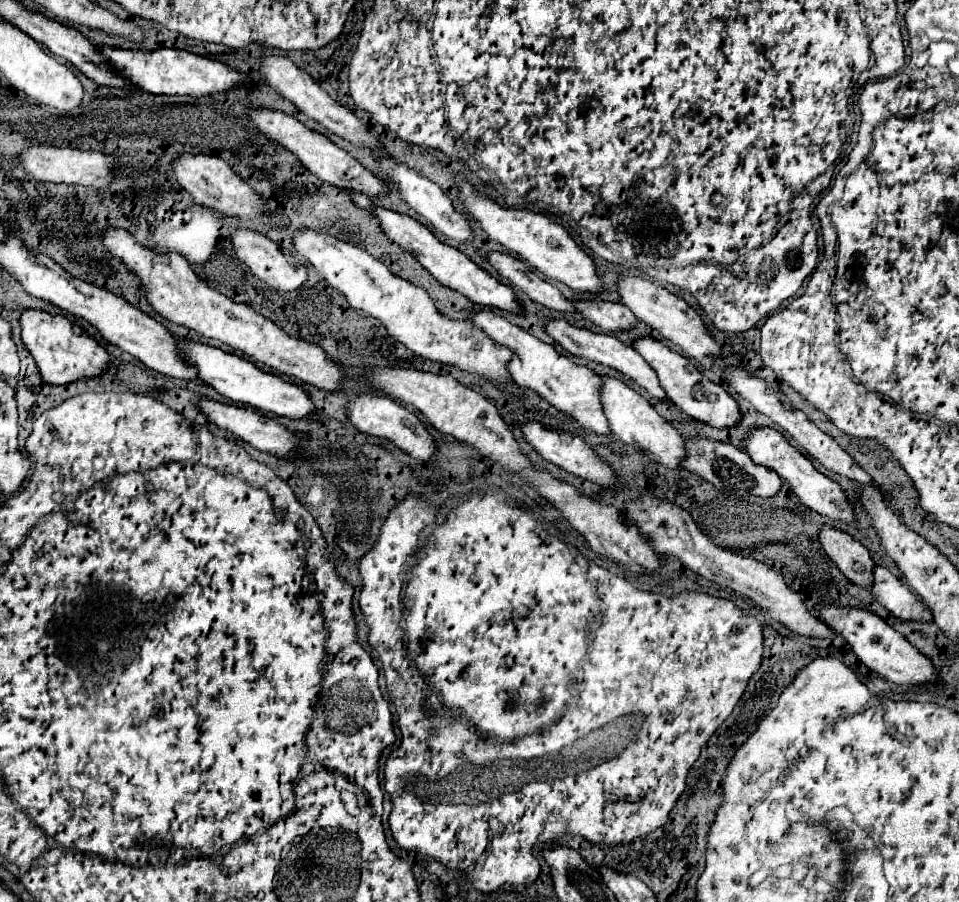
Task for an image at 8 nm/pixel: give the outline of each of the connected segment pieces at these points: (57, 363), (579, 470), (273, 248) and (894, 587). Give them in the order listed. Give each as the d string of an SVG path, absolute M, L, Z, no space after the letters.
M24 310L20 316L20 338L26 350L32 354L40 376L48 384L68 384L84 376L98 376L108 368L108 352L88 336L80 326L72 324L64 316L52 316L44 310Z
M528 420L526 424L520 424L520 430L522 430L522 436L526 438L526 442L528 442L530 446L534 446L534 450L536 450L544 460L548 460L548 462L552 462L552 464L564 468L566 472L572 472L572 474L582 476L582 478L586 478L586 480L592 480L592 482L596 482L596 484L600 484L600 486L604 486L604 488L606 488L606 486L612 486L612 484L616 482L616 474L610 470L610 466L608 466L604 460L600 460L600 456L594 454L578 436L570 436L570 442L566 442L556 430L544 428L544 426L542 426L540 422L536 422L536 420Z
M234 228L230 234L230 242L232 244L240 244L240 262L244 262L250 272L262 280L264 284L268 284L274 290L296 290L306 282L306 268L304 264L294 266L286 260L286 256L280 252L280 246L276 242L272 242L268 236L264 236L258 230L250 230L250 228Z
M876 566L872 574L874 574L874 582L870 586L870 594L882 606L886 606L892 616L902 620L922 620L922 622L932 620L930 610L888 568Z

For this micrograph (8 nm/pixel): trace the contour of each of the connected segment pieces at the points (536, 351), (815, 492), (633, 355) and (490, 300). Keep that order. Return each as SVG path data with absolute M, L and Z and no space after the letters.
M480 310L480 312L470 312L466 318L470 318L472 324L480 326L480 330L484 330L490 340L496 340L496 344L504 344L512 352L512 360L508 362L508 372L512 372L512 378L516 380L518 386L528 386L536 390L560 412L574 416L580 422L580 426L594 430L596 434L610 434L608 422L600 408L600 392L598 392L600 378L590 368L570 362L566 356L558 354L554 346L544 344L542 340L534 338L530 332L508 322L504 316L496 312Z
M760 426L760 428L750 428L746 432L746 438L742 440L744 442L744 450L748 452L748 456L752 460L756 460L756 464L760 466L766 466L766 468L772 468L772 472L776 472L784 482L790 484L792 492L812 510L824 514L824 516L830 516L834 520L842 520L842 522L848 522L852 524L854 522L854 512L852 512L852 506L848 504L846 500L846 494L842 492L842 488L830 480L828 476L820 474L812 462L802 456L784 436L782 432L774 430L774 428L766 428L766 426Z
M550 318L550 320L546 320L544 330L546 330L548 336L552 336L552 338L554 338L564 350L568 350L570 354L576 354L576 356L588 358L588 360L598 362L598 364L612 366L612 368L616 368L618 372L630 376L630 378L632 378L636 384L640 384L642 388L646 388L654 398L666 400L666 394L664 394L664 390L660 388L654 370L644 362L644 358L642 358L632 346L622 344L616 336L612 336L612 334L596 334L596 332L586 330L586 328L578 328L578 326L570 324L570 322L564 320L564 318Z
M344 190L352 202L358 206L358 208L364 208L364 210L370 210L374 214L374 218L380 222L380 228L384 230L384 234L400 244L406 252L412 252L412 256L416 256L416 260L420 260L420 264L442 284L442 286L448 286L452 290L458 290L462 292L468 300L476 302L476 304L484 304L484 306L496 306L496 308L502 308L502 310L508 310L508 312L516 312L520 314L522 310L518 308L518 302L516 302L516 296L512 292L510 286L498 282L496 278L492 278L488 272L484 272L480 266L476 266L466 254L462 254L460 250L440 242L432 230L424 224L420 224L418 220L406 216L406 214L400 214L400 212L394 212L394 210L388 210L388 208L382 208L378 206L370 196L364 196L362 192L352 192L352 190Z

